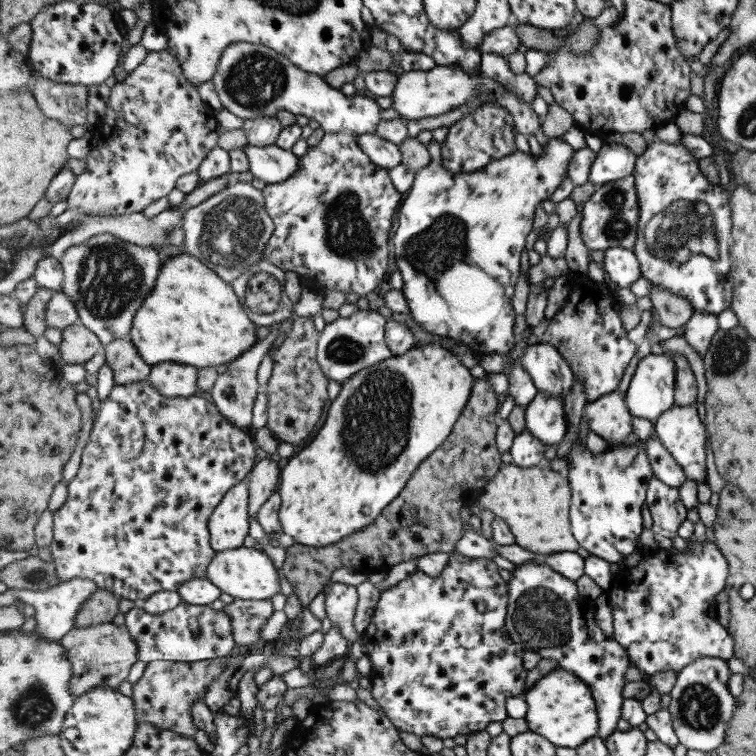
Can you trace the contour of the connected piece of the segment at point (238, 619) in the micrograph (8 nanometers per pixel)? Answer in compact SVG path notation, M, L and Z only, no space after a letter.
M234 599L232 603L221 608L231 621L238 650L263 648L261 629L275 613L271 600Z

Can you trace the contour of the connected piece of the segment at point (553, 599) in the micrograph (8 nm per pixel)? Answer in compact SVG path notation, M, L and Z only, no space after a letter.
M527 562L519 565L512 572L510 578L510 601L506 618L505 631L511 634L515 643L519 643L525 651L533 650L541 654L542 658L551 658L559 662L559 667L567 669L578 675L591 687L599 711L599 737L607 740L607 737L618 729L622 718L622 707L626 700L623 696L623 688L628 683L625 680L627 670L632 667L631 657L627 649L617 641L615 636L605 636L601 626L595 622L595 599L584 597L578 589L578 583L555 571L553 567L544 562Z

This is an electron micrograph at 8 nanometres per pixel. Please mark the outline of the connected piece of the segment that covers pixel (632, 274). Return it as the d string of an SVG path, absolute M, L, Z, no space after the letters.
M623 247L611 248L603 259L605 270L618 288L629 288L642 277L641 263L634 250Z

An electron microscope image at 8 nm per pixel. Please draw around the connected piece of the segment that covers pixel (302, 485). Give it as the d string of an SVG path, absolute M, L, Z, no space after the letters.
M420 344L403 355L395 355L383 362L368 366L355 374L353 378L349 378L347 382L344 382L341 394L330 404L325 422L313 442L305 450L301 450L283 468L283 482L280 482L279 486L281 488L278 488L278 492L283 496L280 516L285 534L292 536L297 544L323 548L323 546L337 544L345 537L351 537L365 529L366 526L373 524L383 510L391 505L399 497L399 494L402 494L402 491L406 489L407 484L410 482L411 477L414 476L414 472L419 469L419 466L426 462L427 458L430 458L430 455L434 454L454 433L459 417L462 416L463 410L474 392L476 380L475 375L471 374L471 369L467 368L451 350L437 344Z

